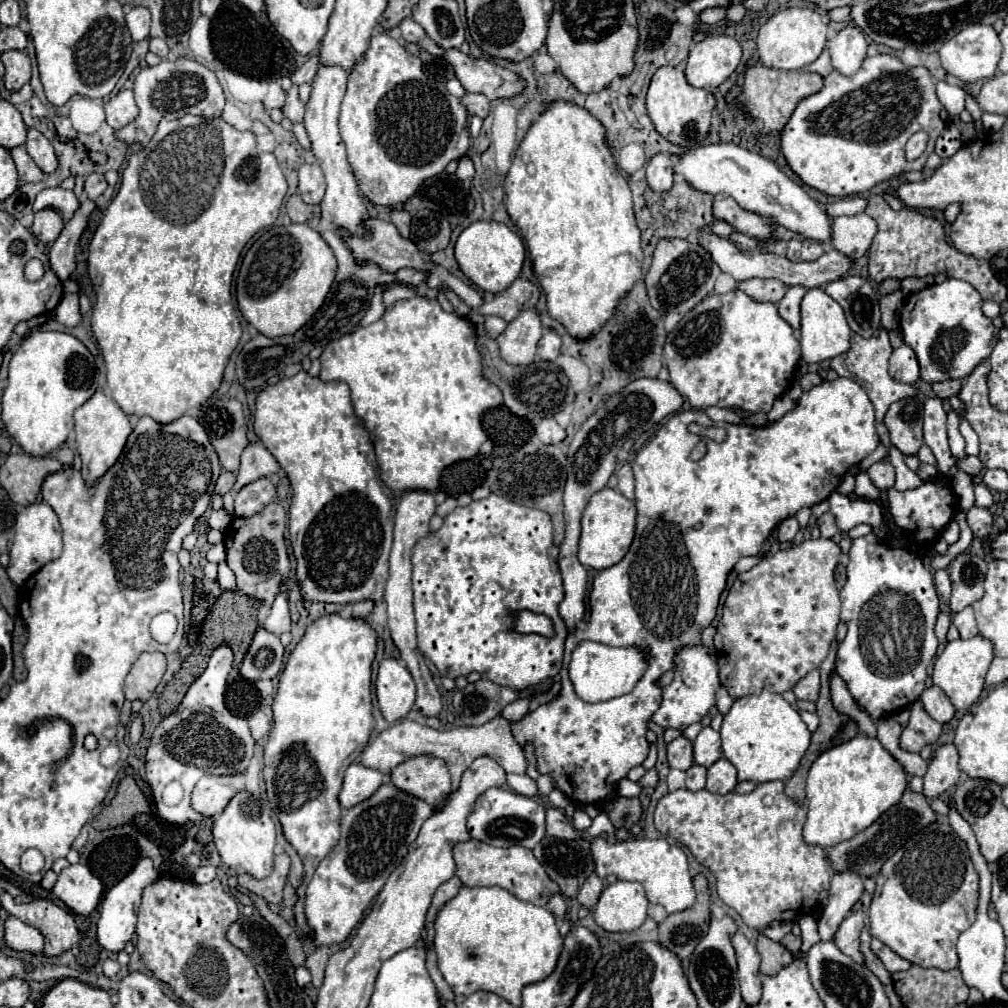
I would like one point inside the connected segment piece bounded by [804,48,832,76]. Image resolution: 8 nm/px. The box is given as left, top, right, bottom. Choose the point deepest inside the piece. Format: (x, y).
(822, 66)

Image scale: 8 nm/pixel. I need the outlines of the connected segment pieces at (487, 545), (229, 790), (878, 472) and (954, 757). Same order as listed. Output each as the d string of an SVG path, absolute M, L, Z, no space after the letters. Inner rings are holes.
M496 494L472 500L464 508L454 508L444 518L444 524L436 532L420 538L412 550L412 592L420 652L434 662L442 676L452 680L478 672L484 680L522 692L546 678L554 678L562 668L564 640L568 636L564 620L558 614L564 588L556 558L558 546L552 542L552 522L542 510L516 504ZM520 610L548 616L554 624L554 636L518 634L514 630L514 612Z
M244 772L234 776L204 776L192 792L192 806L202 816L218 816L232 796L244 790Z
M882 460L882 462L876 462L872 464L868 470L868 476L872 480L874 486L878 486L880 490L888 490L894 486L894 466L888 462L888 460Z
M944 744L936 750L928 772L924 774L924 790L926 798L938 798L946 790L954 788L960 780L962 772L958 768L958 750L954 744Z

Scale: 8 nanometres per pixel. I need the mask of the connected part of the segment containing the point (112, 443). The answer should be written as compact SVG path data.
M96 390L94 396L74 412L74 420L76 420L76 444L82 456L82 478L86 480L86 484L92 484L118 460L132 432L130 416L124 414L104 390Z

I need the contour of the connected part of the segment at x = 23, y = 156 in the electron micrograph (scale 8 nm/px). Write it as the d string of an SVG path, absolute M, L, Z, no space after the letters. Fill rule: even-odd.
M24 146L12 148L10 154L14 158L20 182L40 182L44 178L44 172L34 164L34 160L28 156L28 152L26 152Z

